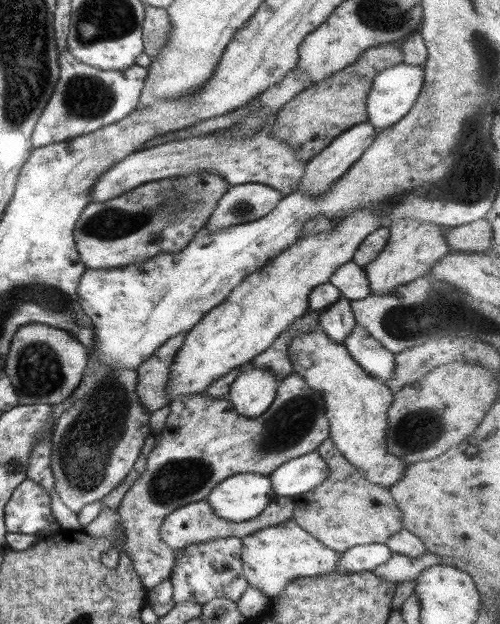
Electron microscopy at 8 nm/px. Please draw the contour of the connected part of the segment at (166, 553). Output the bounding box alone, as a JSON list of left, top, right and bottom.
[81,373,329,591]

